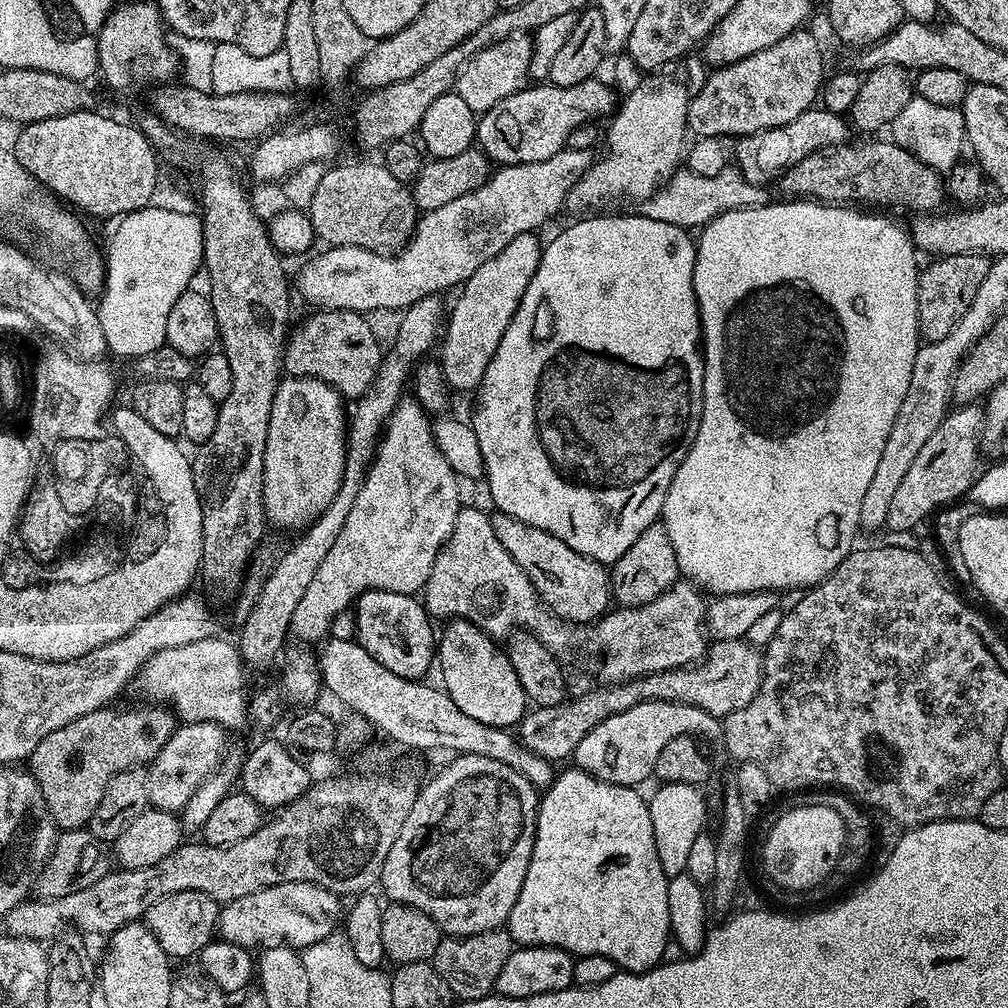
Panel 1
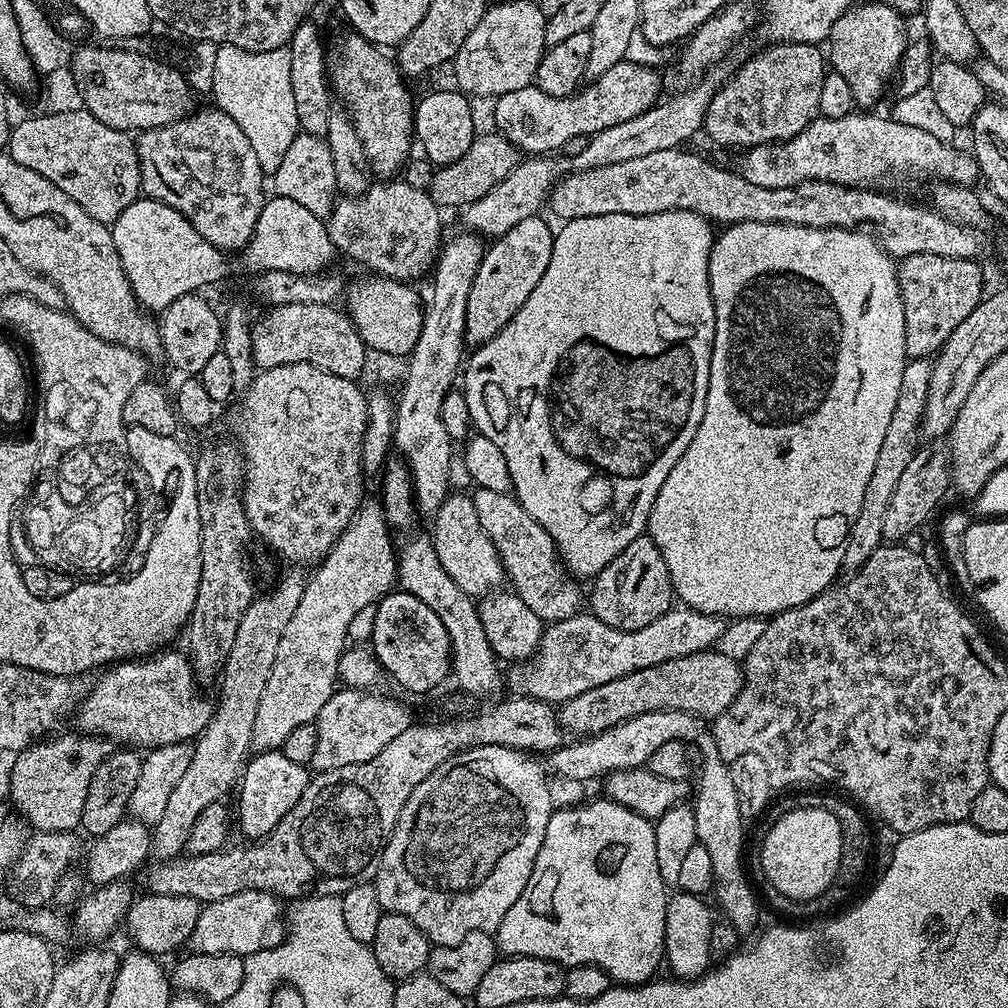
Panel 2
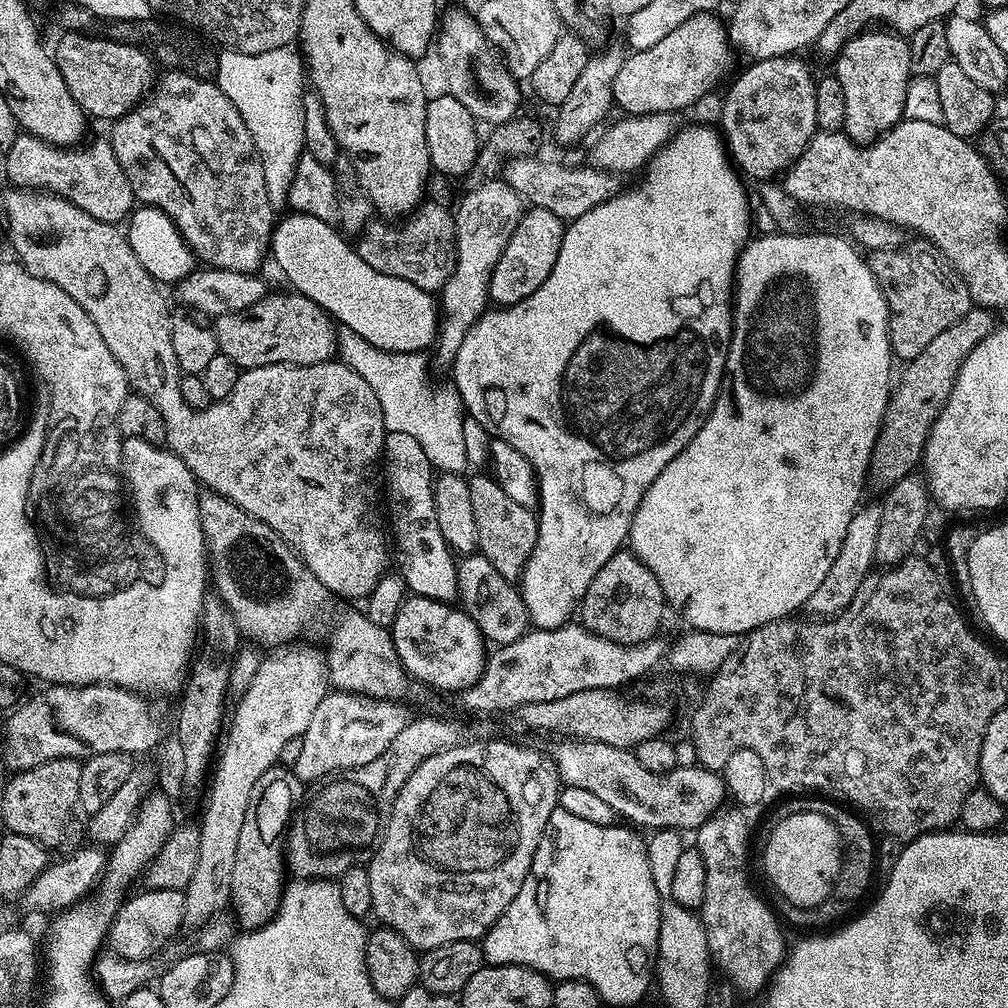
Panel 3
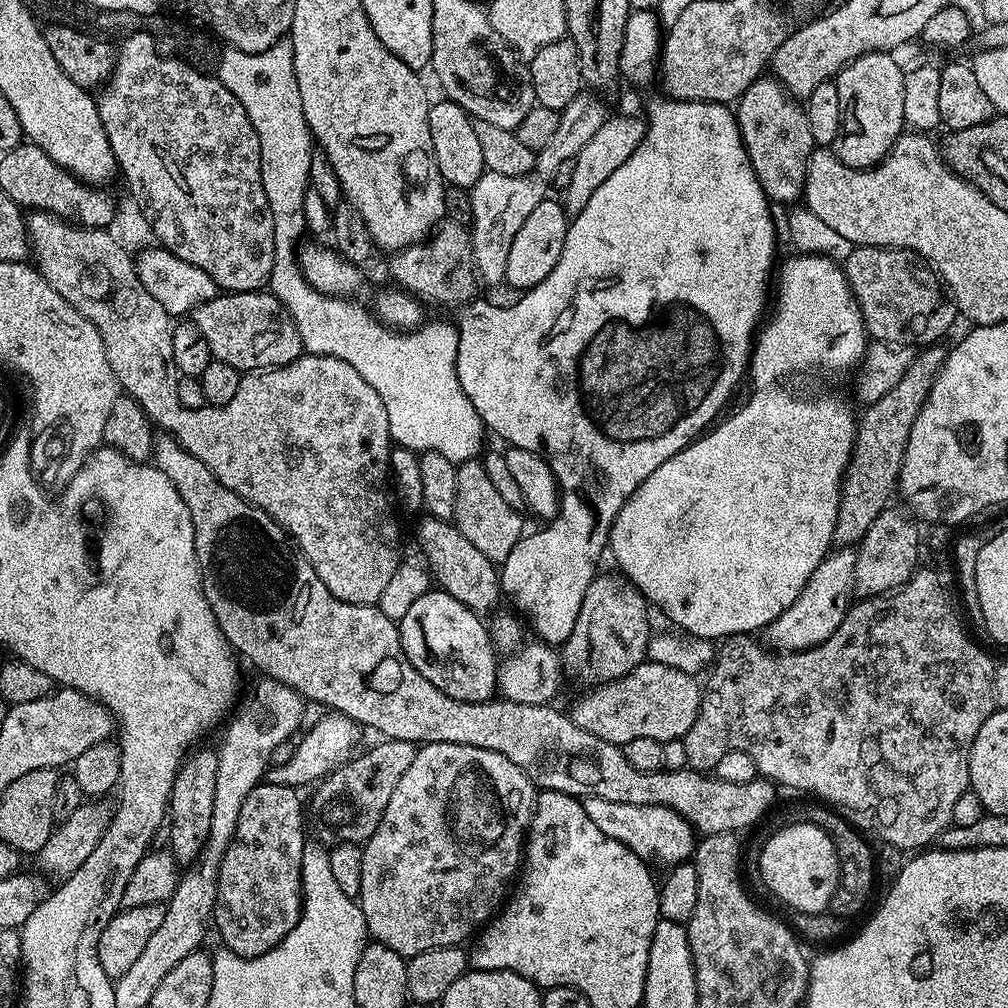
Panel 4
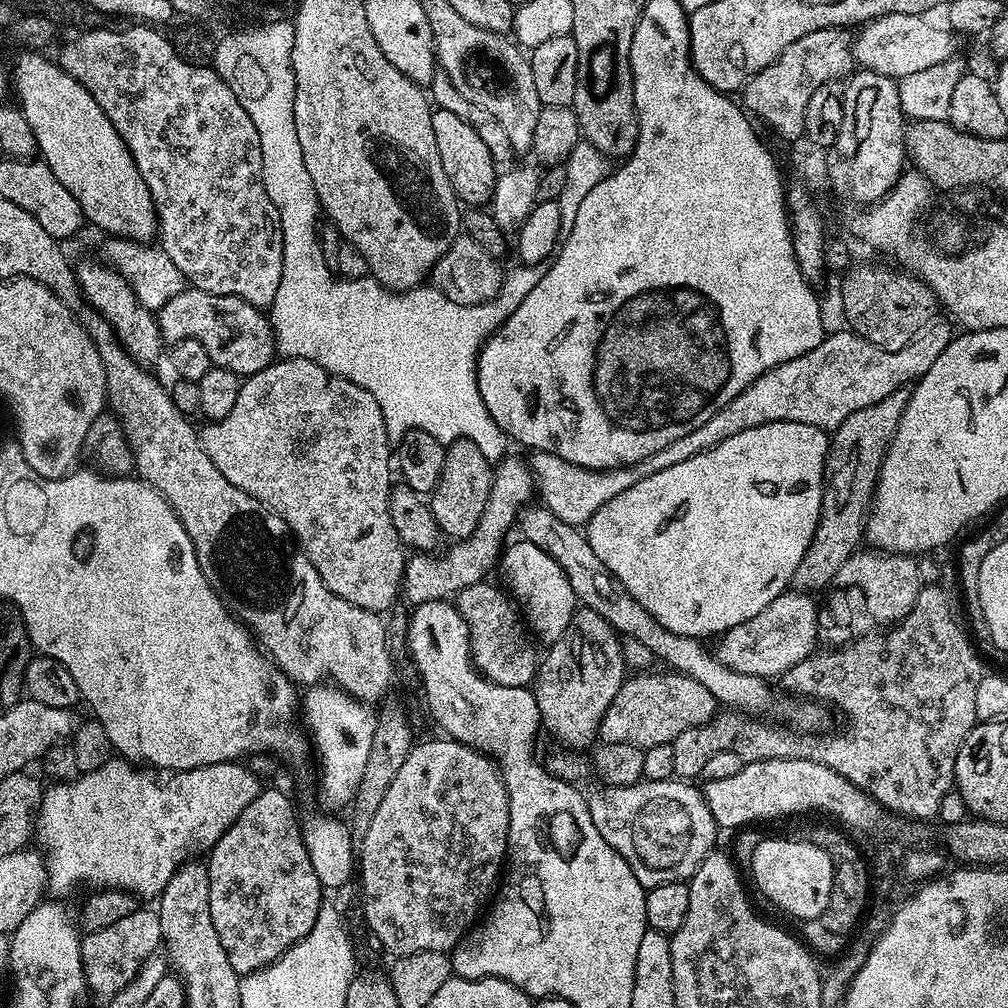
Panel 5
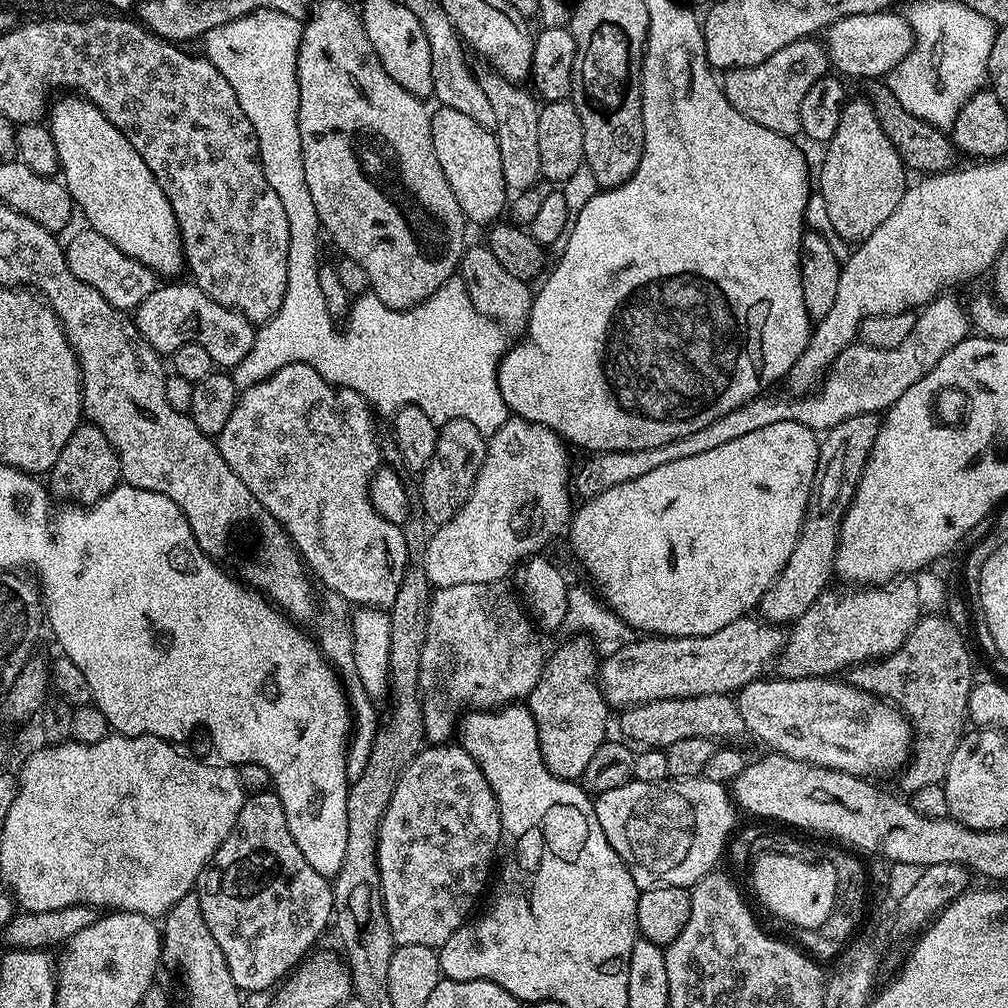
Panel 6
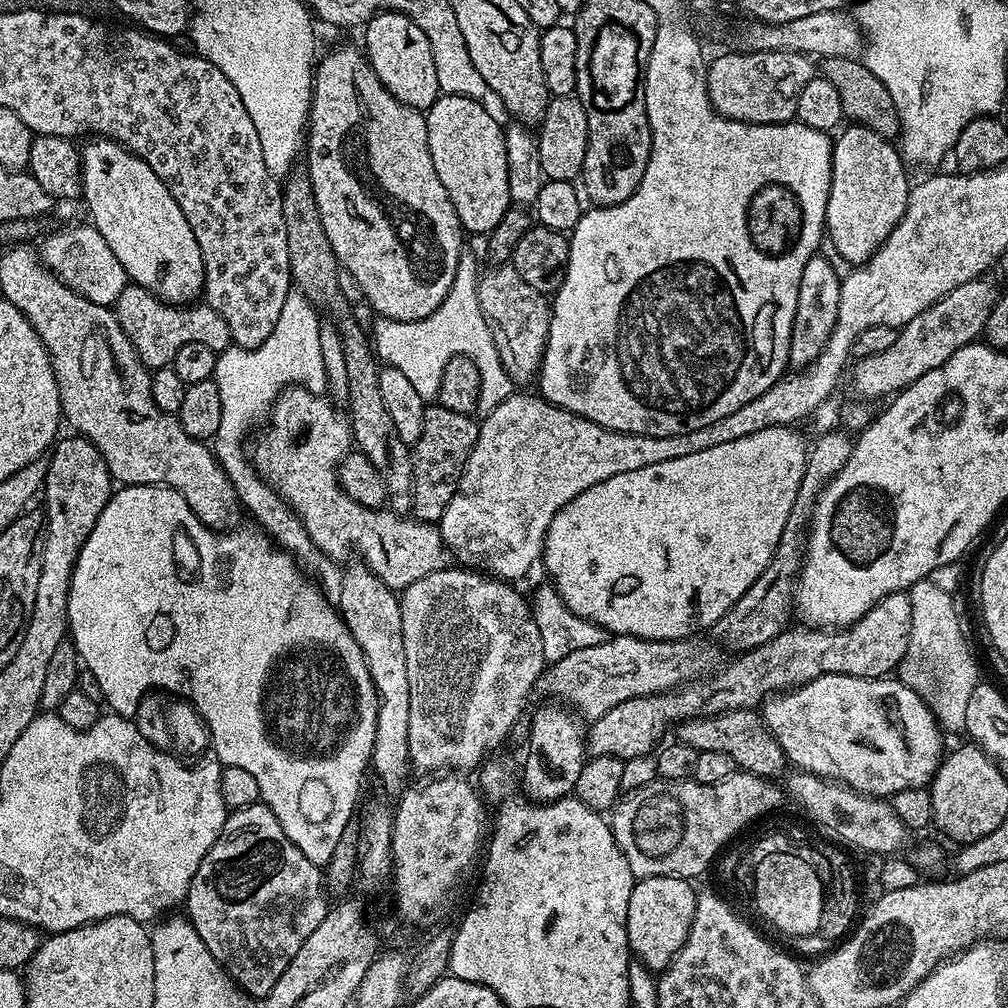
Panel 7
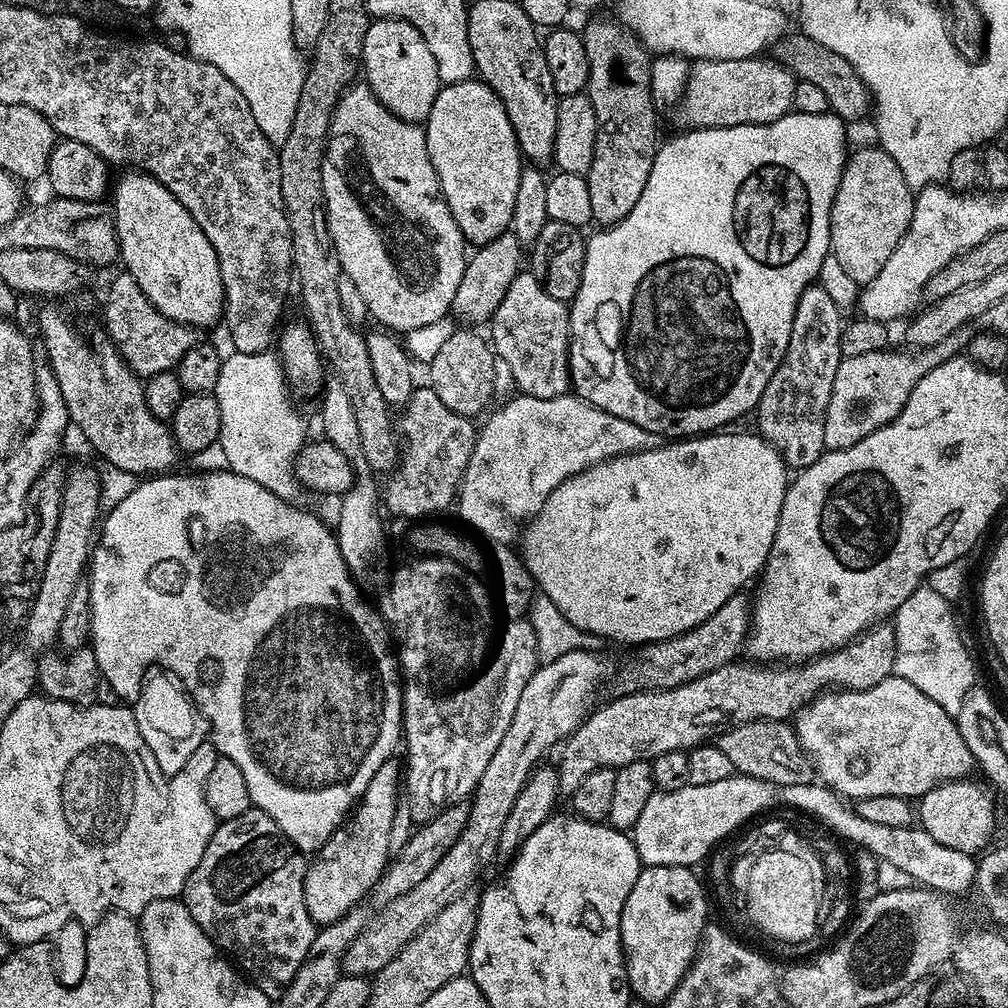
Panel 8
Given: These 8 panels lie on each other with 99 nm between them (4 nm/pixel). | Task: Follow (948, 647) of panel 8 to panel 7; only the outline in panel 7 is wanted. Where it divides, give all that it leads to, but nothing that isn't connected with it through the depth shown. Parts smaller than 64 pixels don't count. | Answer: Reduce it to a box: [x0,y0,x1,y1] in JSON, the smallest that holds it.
[897,579,982,735]

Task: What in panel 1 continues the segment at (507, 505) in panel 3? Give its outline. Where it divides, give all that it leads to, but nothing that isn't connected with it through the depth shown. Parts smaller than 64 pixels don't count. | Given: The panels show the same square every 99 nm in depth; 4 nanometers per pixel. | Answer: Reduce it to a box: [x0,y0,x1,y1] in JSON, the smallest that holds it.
[492,512,613,626]

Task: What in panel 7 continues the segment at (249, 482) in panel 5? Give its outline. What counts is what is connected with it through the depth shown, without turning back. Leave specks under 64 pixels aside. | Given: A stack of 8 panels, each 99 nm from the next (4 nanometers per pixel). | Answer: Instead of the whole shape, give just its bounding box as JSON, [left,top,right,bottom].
[250,386,450,590]

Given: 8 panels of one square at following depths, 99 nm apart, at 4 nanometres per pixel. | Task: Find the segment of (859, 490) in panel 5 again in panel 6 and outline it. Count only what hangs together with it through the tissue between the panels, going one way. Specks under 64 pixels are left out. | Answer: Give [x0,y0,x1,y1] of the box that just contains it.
[758,412,881,626]

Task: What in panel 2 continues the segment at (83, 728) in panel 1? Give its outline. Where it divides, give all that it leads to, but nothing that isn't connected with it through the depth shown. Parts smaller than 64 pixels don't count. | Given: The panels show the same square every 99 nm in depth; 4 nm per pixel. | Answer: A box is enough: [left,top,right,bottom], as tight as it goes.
[8,735,110,832]

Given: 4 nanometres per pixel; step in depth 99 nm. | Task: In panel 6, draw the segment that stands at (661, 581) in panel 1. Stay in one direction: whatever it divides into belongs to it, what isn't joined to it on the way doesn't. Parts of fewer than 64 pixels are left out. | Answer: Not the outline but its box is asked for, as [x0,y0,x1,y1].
[526,634,610,781]

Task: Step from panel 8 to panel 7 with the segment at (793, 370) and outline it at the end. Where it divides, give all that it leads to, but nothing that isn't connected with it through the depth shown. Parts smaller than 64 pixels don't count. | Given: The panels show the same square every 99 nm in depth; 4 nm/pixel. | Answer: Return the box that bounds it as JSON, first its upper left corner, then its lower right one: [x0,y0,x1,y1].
[788,254,841,370]

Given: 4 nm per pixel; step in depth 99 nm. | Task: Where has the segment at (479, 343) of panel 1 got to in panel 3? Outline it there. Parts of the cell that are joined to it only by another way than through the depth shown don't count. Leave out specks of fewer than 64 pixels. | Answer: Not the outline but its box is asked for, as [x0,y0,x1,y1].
[488,207,565,305]

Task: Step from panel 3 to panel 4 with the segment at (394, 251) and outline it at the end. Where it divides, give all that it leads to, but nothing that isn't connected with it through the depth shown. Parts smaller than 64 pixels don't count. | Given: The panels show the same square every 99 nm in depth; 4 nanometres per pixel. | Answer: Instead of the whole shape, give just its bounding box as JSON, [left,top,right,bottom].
[388,219,478,306]

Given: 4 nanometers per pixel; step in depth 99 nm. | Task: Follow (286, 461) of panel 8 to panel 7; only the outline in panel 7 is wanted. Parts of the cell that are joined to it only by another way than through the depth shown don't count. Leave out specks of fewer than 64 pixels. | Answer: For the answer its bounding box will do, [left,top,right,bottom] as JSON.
[210,290,327,564]

